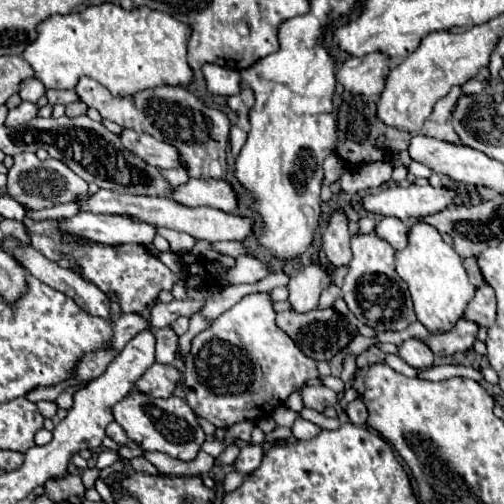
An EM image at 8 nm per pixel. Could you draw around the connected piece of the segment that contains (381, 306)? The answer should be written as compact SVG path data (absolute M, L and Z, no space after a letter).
M355 235L351 239L353 259L349 261L349 271L341 285L343 299L349 311L365 325L373 327L377 333L383 331L403 331L415 321L413 303L405 281L395 271L395 249L379 239L377 235Z

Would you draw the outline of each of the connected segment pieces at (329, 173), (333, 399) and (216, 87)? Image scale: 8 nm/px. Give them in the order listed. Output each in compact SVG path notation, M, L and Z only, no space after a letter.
M337 155L327 157L327 159L325 159L325 163L323 163L325 181L327 181L327 183L335 183L335 181L339 181L339 179L341 179L341 175L343 175L343 169L345 169L343 159L339 159Z
M325 385L303 387L301 399L303 399L303 407L313 409L313 411L323 411L325 407L337 405L337 393L331 391L329 387L325 387Z
M203 65L203 75L205 75L205 83L207 83L207 89L213 93L213 95L235 95L239 93L239 83L241 83L241 75L239 71L231 71L231 69L225 69L225 67L219 67L219 65Z

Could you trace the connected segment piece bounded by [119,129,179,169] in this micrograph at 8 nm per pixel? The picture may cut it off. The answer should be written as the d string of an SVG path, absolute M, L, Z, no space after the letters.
M123 129L119 133L119 139L123 139L123 147L127 147L127 151L131 151L133 155L139 155L139 159L143 159L145 163L151 163L153 167L159 167L159 169L179 167L177 149L153 139L151 135L137 133L133 129Z

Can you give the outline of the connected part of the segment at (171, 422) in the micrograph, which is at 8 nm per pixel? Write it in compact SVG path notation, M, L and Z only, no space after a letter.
M131 391L121 403L113 407L113 417L123 427L127 437L135 441L135 445L143 447L143 451L161 451L181 461L193 461L201 443L205 441L205 433L199 427L195 413L179 397L155 399L151 395Z

